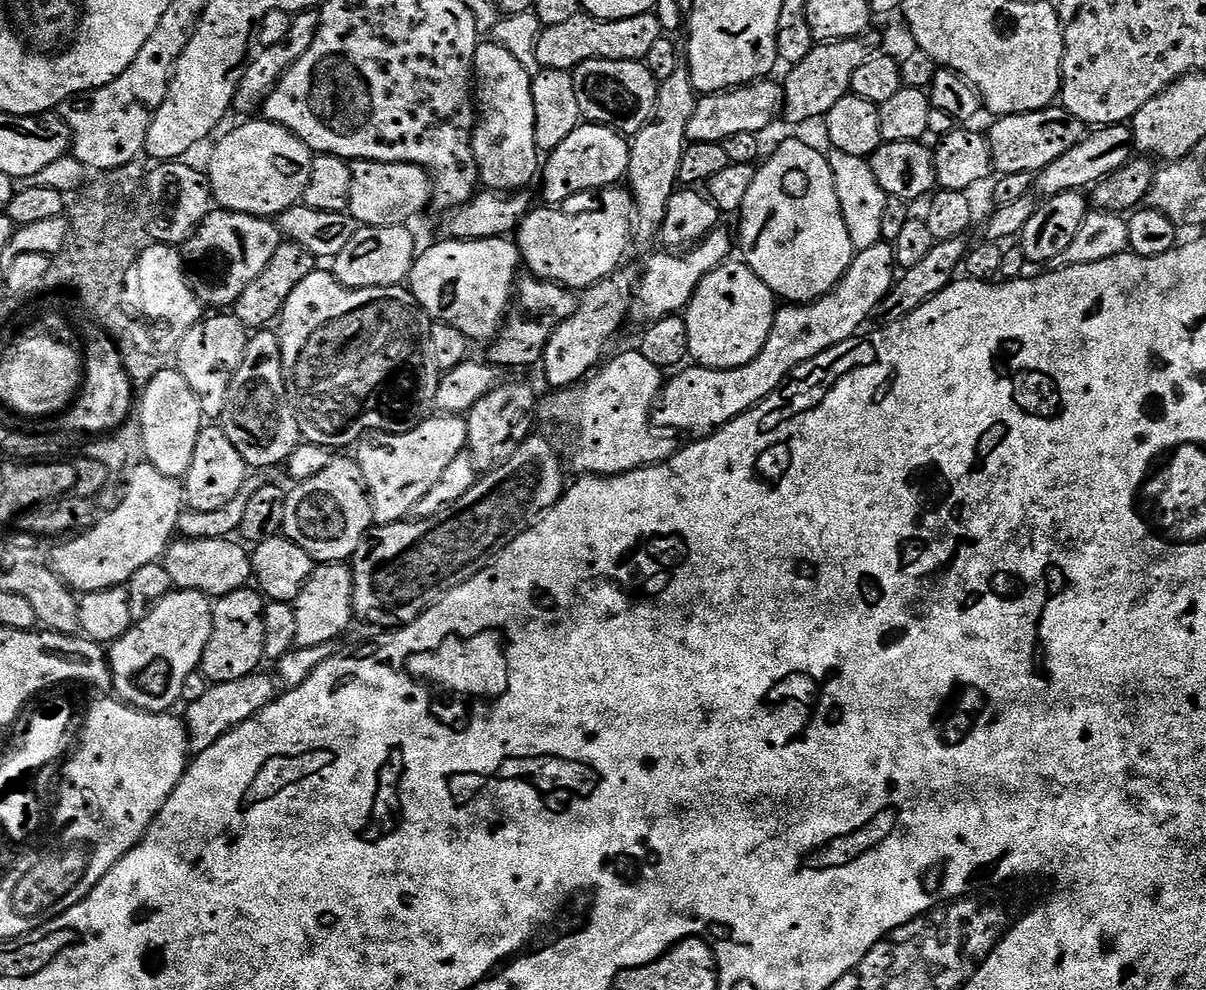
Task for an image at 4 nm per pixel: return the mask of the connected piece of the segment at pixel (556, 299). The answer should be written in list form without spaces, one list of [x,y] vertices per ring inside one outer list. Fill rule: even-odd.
[[[531,274],[525,275],[519,281],[514,293],[514,303],[500,331],[487,345],[487,363],[500,370],[539,365],[546,350],[546,342],[550,342],[554,330],[558,330],[558,326],[566,322],[570,314],[574,314],[577,303],[578,296],[573,289],[557,284],[555,280],[537,280]]]

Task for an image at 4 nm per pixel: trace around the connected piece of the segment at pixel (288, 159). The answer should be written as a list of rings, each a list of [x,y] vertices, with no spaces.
[[[267,118],[249,120],[252,120],[249,124],[241,122],[234,134],[226,134],[213,147],[206,173],[208,184],[212,188],[213,201],[221,209],[245,212],[247,216],[276,218],[303,201],[314,153],[282,125]]]

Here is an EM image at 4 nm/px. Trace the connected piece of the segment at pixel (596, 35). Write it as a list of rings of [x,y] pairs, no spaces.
[[[655,11],[638,14],[621,20],[599,20],[581,14],[559,26],[541,31],[538,38],[538,62],[541,68],[553,68],[567,72],[587,60],[638,60],[643,62],[650,54],[654,42],[662,38],[662,29]]]

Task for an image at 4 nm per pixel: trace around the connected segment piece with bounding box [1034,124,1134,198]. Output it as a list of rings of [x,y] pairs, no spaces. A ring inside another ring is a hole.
[[[1110,124],[1097,127],[1089,131],[1074,150],[1068,150],[1062,154],[1062,158],[1057,158],[1055,162],[1050,162],[1039,172],[1034,180],[1034,188],[1041,197],[1057,196],[1063,192],[1079,192],[1091,189],[1093,186],[1112,176],[1119,169],[1124,167],[1134,156],[1134,141],[1132,139],[1132,129],[1128,124]]]

